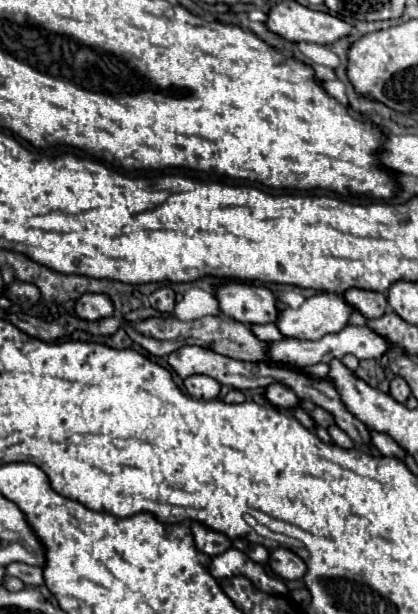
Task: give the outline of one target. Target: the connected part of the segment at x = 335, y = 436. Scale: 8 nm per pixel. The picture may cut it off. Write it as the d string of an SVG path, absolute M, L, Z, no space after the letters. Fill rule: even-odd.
M332 424L332 428L328 428L328 434L330 434L330 438L332 438L338 446L342 446L342 448L352 448L352 446L354 446L352 438L350 438L344 430L336 428L336 424Z

